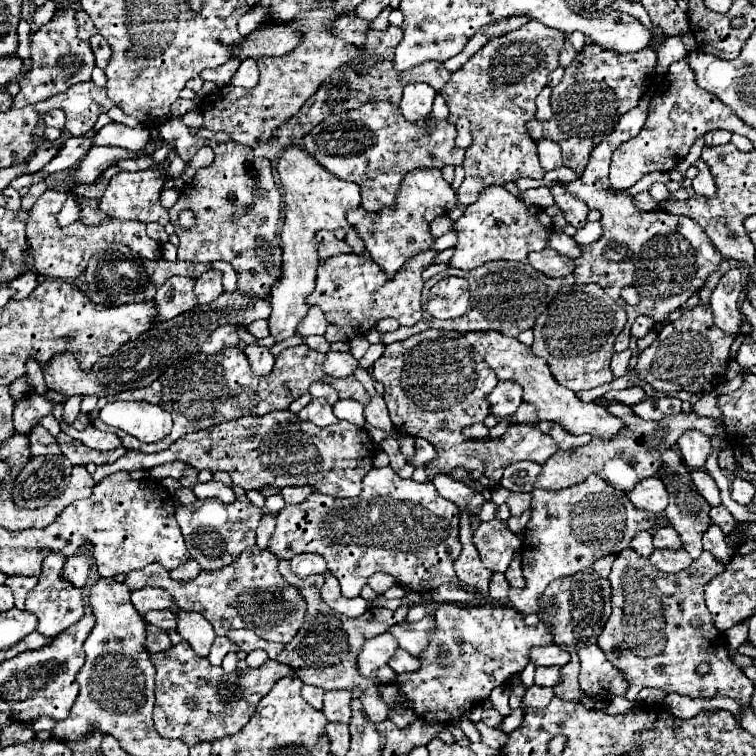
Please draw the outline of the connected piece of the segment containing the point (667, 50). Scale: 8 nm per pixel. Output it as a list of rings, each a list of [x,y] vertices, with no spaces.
[[[667,37],[657,51],[657,75],[665,75],[669,65],[683,59],[685,55],[687,55],[687,49],[681,37]]]

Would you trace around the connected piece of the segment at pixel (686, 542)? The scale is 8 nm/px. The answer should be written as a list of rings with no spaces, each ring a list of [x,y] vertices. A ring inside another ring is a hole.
[[[667,449],[665,453],[665,459],[661,459],[661,467],[657,471],[657,477],[665,483],[667,487],[667,493],[669,493],[669,505],[665,509],[665,515],[667,519],[671,521],[671,525],[675,527],[675,531],[679,533],[681,537],[681,543],[683,543],[683,549],[693,557],[697,559],[701,553],[703,553],[703,547],[701,547],[701,537],[703,533],[707,531],[709,527],[709,505],[707,501],[699,495],[699,491],[695,489],[693,481],[691,481],[691,471],[683,465],[683,459],[679,457],[679,451],[675,449]]]

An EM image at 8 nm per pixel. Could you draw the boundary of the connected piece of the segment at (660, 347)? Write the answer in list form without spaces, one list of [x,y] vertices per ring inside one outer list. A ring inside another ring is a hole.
[[[699,303],[697,307],[683,311],[677,321],[661,327],[657,339],[639,355],[635,371],[639,379],[649,383],[659,393],[713,391],[725,381],[731,345],[733,337],[721,333],[721,329],[713,325],[711,309]]]

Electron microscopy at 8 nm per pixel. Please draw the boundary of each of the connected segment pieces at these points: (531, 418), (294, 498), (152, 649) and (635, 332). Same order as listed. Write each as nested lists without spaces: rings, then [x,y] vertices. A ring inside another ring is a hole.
[[[525,401],[519,405],[515,417],[517,423],[539,423],[539,417],[535,417],[535,405],[525,405]]]
[[[283,487],[281,489],[281,495],[287,505],[297,505],[297,503],[305,501],[307,495],[311,495],[311,493],[315,493],[315,491],[311,491],[311,487]]]
[[[147,625],[145,627],[145,649],[149,649],[149,653],[159,653],[159,651],[167,651],[171,647],[171,639],[169,639],[169,633],[159,629],[159,627],[153,627],[153,625]]]
[[[641,315],[641,317],[635,319],[635,323],[633,323],[633,327],[631,327],[631,335],[637,337],[637,339],[639,339],[639,337],[645,337],[655,325],[657,325],[655,319],[651,319],[651,317],[647,317],[647,315]]]

